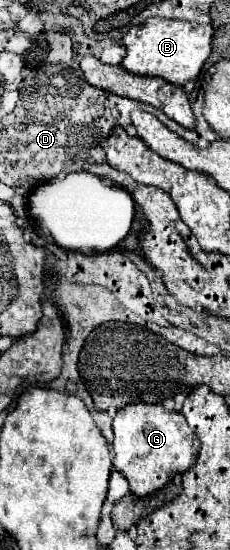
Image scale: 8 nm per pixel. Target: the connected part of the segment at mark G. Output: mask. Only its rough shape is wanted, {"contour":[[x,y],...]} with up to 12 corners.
{"contour":[[129,404],[113,418],[127,440],[135,496],[185,472],[201,446],[185,416]]}

